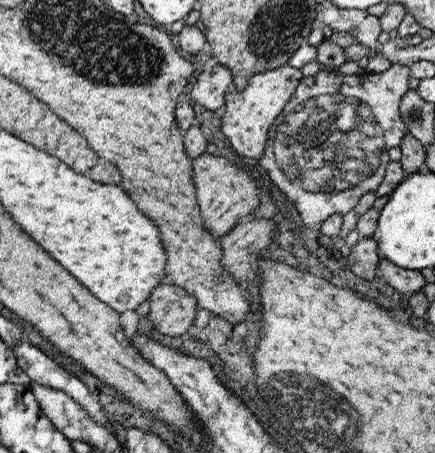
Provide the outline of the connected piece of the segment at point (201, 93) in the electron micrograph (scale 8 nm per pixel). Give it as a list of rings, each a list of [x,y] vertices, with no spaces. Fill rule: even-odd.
[[[212,64],[201,70],[193,84],[190,96],[207,111],[215,111],[224,104],[225,94],[232,84],[230,70],[225,65]]]

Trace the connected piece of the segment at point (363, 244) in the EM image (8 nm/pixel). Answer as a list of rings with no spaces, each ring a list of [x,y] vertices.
[[[371,237],[359,238],[347,257],[351,272],[368,281],[374,277],[378,259],[376,242]]]

